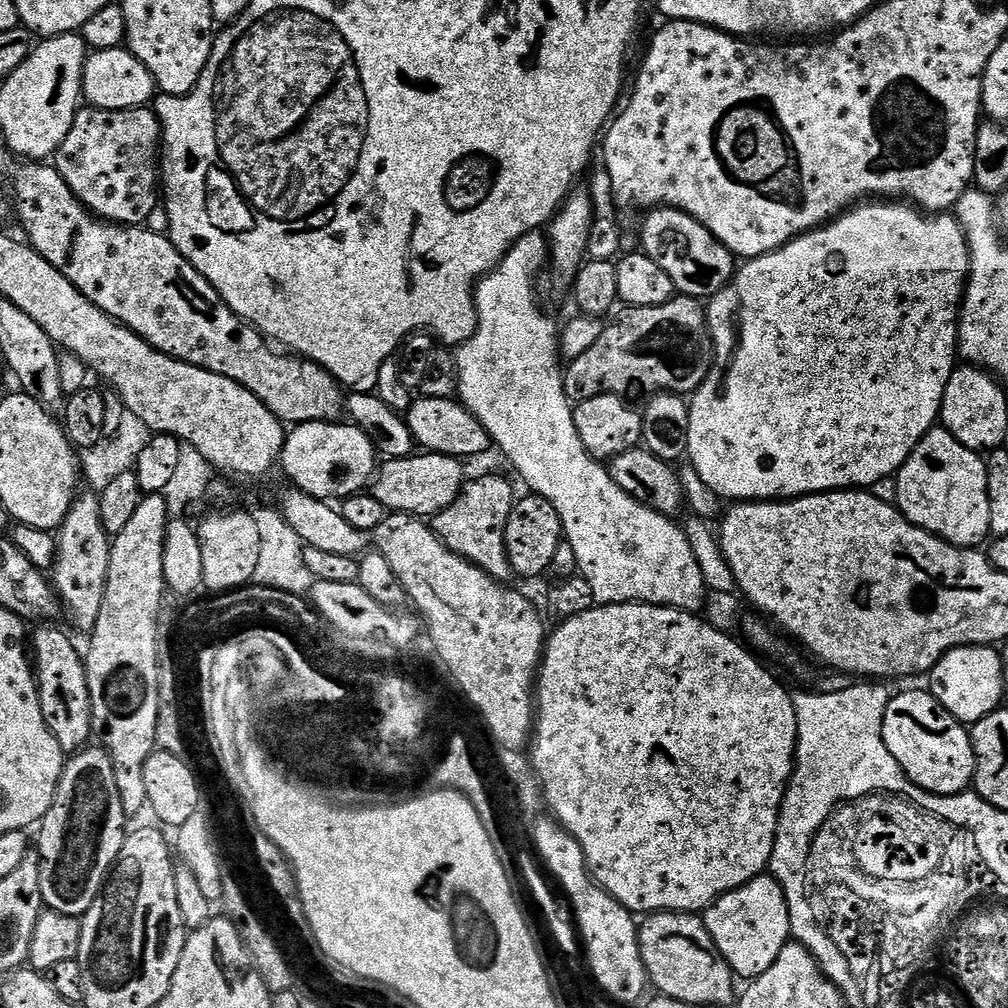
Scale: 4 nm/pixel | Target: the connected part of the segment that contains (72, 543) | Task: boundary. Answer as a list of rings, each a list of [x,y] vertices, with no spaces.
[[[92,490],[84,491],[77,495],[76,503],[59,526],[50,579],[57,596],[60,597],[63,611],[72,619],[73,626],[84,634],[90,634],[98,622],[98,614],[102,611],[102,598],[106,594],[106,574],[110,570],[112,541],[108,531],[102,526],[99,495]]]

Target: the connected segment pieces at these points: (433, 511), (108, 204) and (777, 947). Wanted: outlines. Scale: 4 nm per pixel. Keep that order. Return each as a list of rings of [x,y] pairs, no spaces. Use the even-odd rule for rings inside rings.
[[[436,453],[413,454],[406,459],[387,459],[379,467],[378,479],[373,481],[370,494],[382,502],[385,511],[431,518],[455,502],[465,480],[461,461],[457,457]]]
[[[91,106],[81,107],[74,118],[74,126],[70,126],[70,134],[66,134],[66,142],[62,142],[62,146],[56,152],[54,166],[58,170],[58,174],[62,174],[66,186],[70,186],[70,190],[83,202],[84,207],[92,215],[100,217],[101,220],[109,224],[144,226],[151,212],[158,207],[158,185],[162,180],[162,133],[160,131],[160,119],[156,116],[155,111],[148,106],[131,108],[130,110],[102,110],[101,108],[93,108]]]
[[[771,874],[755,876],[741,888],[718,897],[704,909],[702,919],[706,930],[710,930],[714,946],[720,951],[720,957],[744,982],[754,981],[766,974],[766,970],[778,962],[778,954],[782,954],[782,950],[790,943],[792,934],[786,894]]]

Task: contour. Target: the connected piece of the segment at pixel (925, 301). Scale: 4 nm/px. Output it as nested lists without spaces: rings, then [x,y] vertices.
[[[861,202],[848,209],[827,224],[796,236],[790,243],[764,256],[753,256],[737,267],[736,275],[717,296],[711,297],[706,304],[708,333],[712,336],[714,367],[708,371],[708,377],[702,386],[691,393],[688,413],[690,430],[688,431],[688,450],[686,453],[690,464],[698,472],[706,486],[728,502],[746,500],[795,500],[797,496],[813,496],[815,492],[839,492],[841,490],[868,490],[879,479],[895,477],[900,467],[908,461],[910,454],[922,442],[926,433],[937,427],[942,406],[942,394],[946,394],[946,382],[950,382],[953,372],[958,367],[958,325],[960,323],[960,305],[964,299],[964,290],[968,282],[968,243],[959,220],[952,214],[925,214],[906,202]]]

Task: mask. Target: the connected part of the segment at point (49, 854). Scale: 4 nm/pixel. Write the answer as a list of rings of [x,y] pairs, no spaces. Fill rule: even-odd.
[[[89,746],[79,754],[73,755],[64,765],[64,773],[60,775],[60,785],[56,791],[54,802],[38,825],[38,831],[40,831],[40,849],[38,849],[40,885],[45,909],[58,914],[83,918],[86,910],[90,910],[90,906],[104,889],[112,866],[116,863],[118,854],[122,850],[126,835],[124,823],[126,823],[126,817],[122,810],[122,794],[118,794],[114,766],[106,749],[102,746]]]

